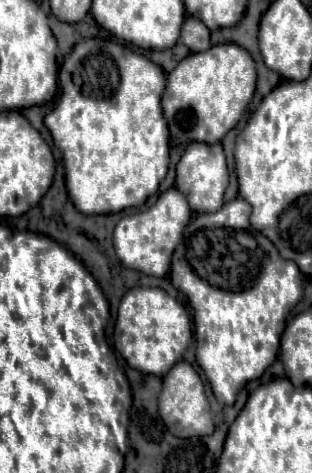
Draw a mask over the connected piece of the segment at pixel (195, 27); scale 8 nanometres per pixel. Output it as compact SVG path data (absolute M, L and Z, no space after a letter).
M188 16L182 24L180 40L192 50L192 52L204 52L210 48L210 32L208 28L196 20L194 16Z

